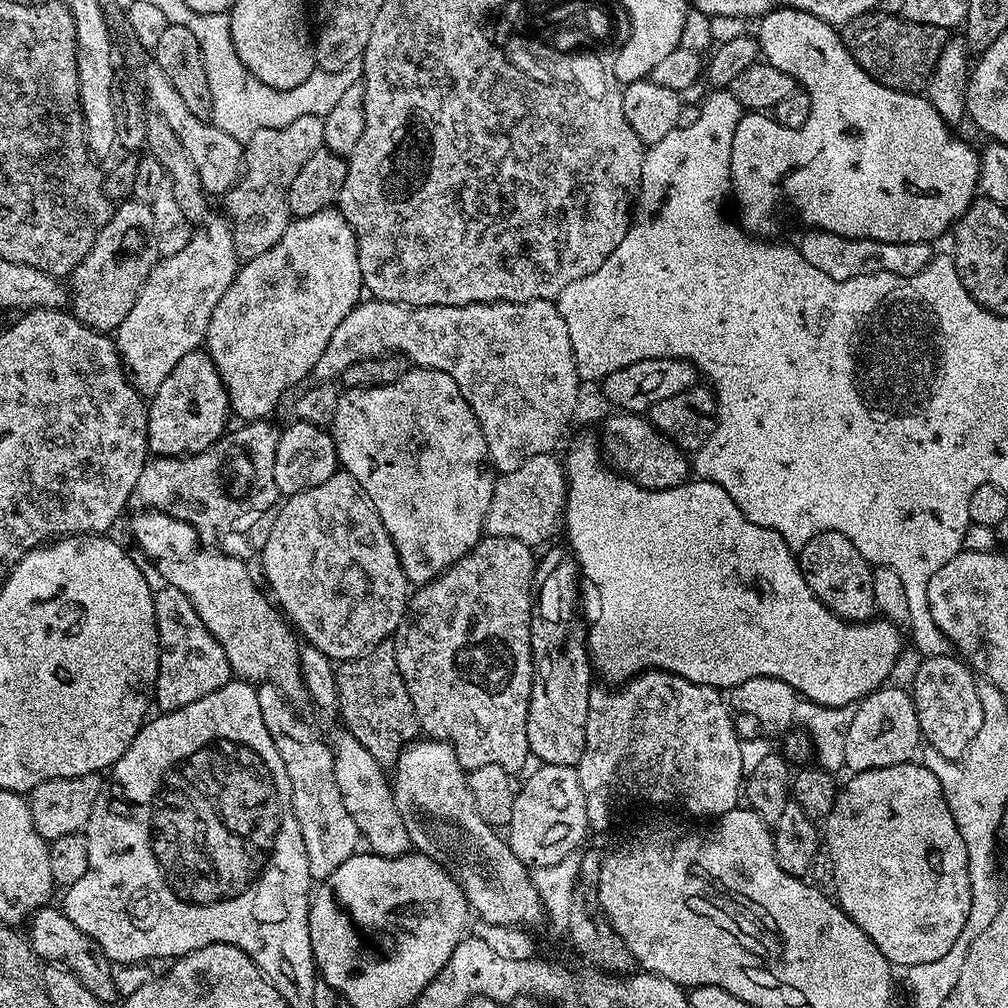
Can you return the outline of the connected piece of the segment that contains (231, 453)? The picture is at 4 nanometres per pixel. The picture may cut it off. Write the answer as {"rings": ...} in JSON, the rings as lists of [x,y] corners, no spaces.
{"rings":[[[267,419],[253,420],[251,422],[241,423],[241,428],[225,431],[219,440],[216,440],[208,449],[202,450],[200,453],[194,453],[187,456],[158,456],[153,455],[148,463],[144,465],[142,474],[138,474],[138,482],[134,482],[134,490],[132,491],[131,507],[136,510],[151,510],[153,512],[168,512],[174,518],[185,520],[192,528],[195,539],[200,540],[205,549],[225,552],[228,556],[237,556],[239,560],[247,561],[248,556],[255,557],[266,546],[266,538],[270,538],[270,530],[274,526],[274,518],[279,512],[282,503],[282,493],[278,490],[278,482],[274,482],[274,458],[278,450],[278,442],[280,441],[281,429],[275,428],[274,425],[268,424]]]}

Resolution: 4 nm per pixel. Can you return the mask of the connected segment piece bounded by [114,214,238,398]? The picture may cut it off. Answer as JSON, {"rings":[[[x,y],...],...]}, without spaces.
{"rings":[[[213,215],[193,231],[192,240],[178,254],[156,261],[136,296],[130,314],[114,333],[125,369],[136,391],[145,398],[155,395],[174,366],[204,344],[210,318],[218,298],[226,294],[238,271],[231,223],[223,215]]]}

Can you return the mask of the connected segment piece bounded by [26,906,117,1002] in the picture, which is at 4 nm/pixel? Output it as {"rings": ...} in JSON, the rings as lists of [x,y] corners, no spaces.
{"rings":[[[52,907],[38,909],[27,921],[26,939],[32,945],[34,955],[39,956],[45,965],[59,964],[61,968],[71,970],[78,978],[78,982],[82,982],[82,986],[86,986],[86,990],[90,990],[90,994],[94,994],[100,1000],[115,1001],[116,980],[112,977],[114,965],[102,950],[102,946],[98,946],[98,942],[94,942],[90,934],[82,934],[82,930],[78,930],[78,926],[70,922],[70,918],[66,918],[63,910]]]}

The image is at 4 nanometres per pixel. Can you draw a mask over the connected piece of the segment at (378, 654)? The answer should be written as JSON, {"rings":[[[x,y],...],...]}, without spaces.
{"rings":[[[395,643],[379,644],[370,651],[363,652],[358,658],[343,661],[336,668],[336,702],[338,713],[340,712],[341,718],[344,719],[343,727],[351,736],[358,738],[358,742],[362,742],[362,746],[366,746],[370,754],[374,754],[381,766],[391,765],[396,757],[417,739],[418,725],[414,702],[410,702],[406,682],[398,670]]]}

